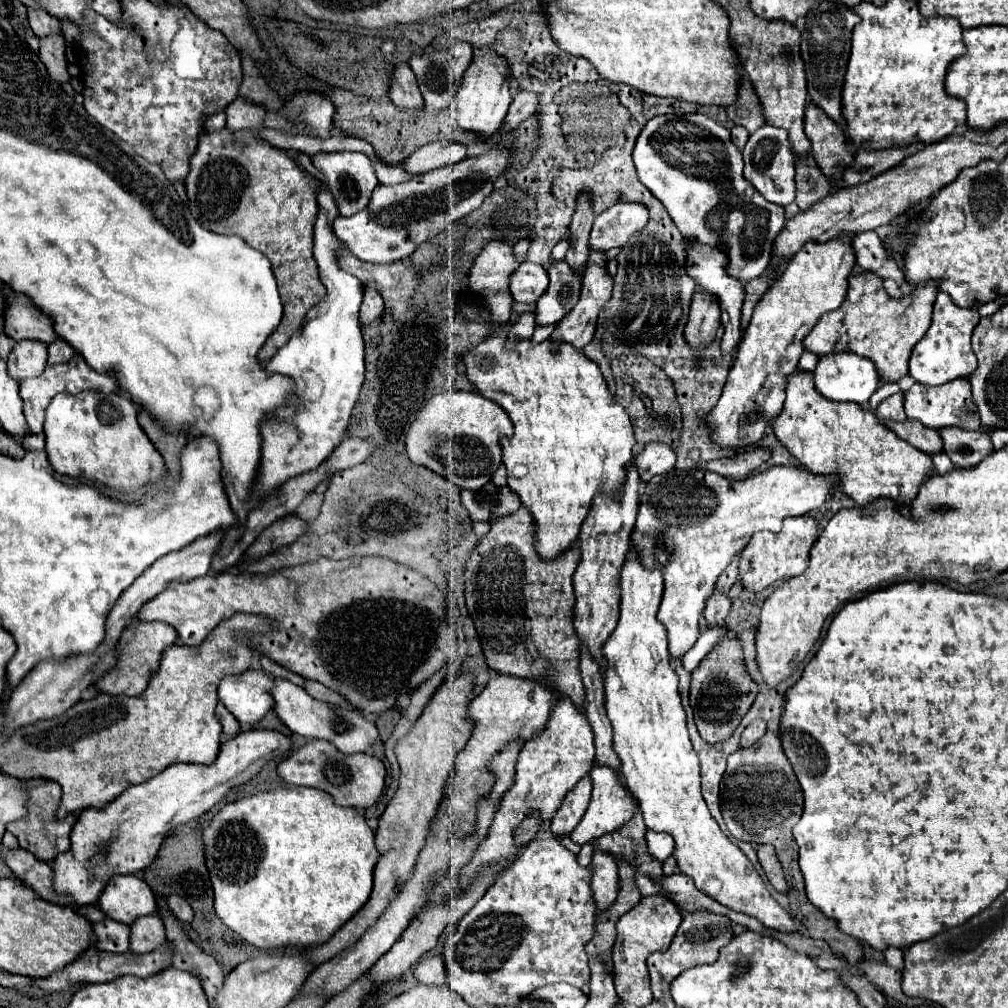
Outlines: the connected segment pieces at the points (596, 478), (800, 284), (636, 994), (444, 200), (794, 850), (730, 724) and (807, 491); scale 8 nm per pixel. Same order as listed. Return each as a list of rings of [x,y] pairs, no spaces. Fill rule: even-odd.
[[[466,291],[458,297],[458,313],[466,321],[484,325],[490,331],[488,339],[482,339],[476,343],[476,347],[472,347],[472,351],[464,351],[464,355],[460,355],[460,363],[464,365],[466,377],[476,387],[476,391],[508,411],[508,417],[514,423],[514,435],[500,439],[502,461],[508,469],[508,487],[520,495],[522,505],[528,507],[534,517],[536,551],[540,557],[552,559],[578,539],[582,521],[594,495],[618,491],[624,483],[624,467],[634,457],[634,429],[622,405],[618,405],[614,395],[608,391],[600,367],[588,359],[584,351],[576,351],[574,347],[568,347],[568,343],[560,343],[560,347],[552,351],[552,337],[542,343],[532,343],[532,339],[518,339],[516,351],[506,349],[512,319],[508,323],[496,323],[484,301],[468,295]]]
[[[842,235],[838,239],[826,241],[826,243],[812,243],[808,241],[786,265],[786,269],[780,273],[780,277],[772,283],[772,287],[762,295],[758,301],[752,321],[748,329],[742,335],[742,341],[738,343],[738,353],[732,363],[732,369],[728,373],[728,381],[724,385],[722,397],[718,399],[716,407],[708,413],[708,427],[714,433],[714,441],[722,447],[744,447],[756,443],[770,421],[780,413],[784,405],[784,385],[786,377],[798,367],[798,359],[804,353],[804,335],[812,331],[812,327],[818,323],[818,319],[840,307],[846,295],[846,283],[848,275],[854,265],[854,251],[852,251],[852,235]]]
[[[650,895],[650,897],[642,897],[636,907],[632,907],[628,913],[624,913],[618,923],[618,935],[616,935],[616,943],[612,947],[612,963],[614,963],[614,985],[618,991],[618,997],[626,1003],[634,1003],[638,1007],[648,1005],[648,1001],[652,1001],[652,991],[650,991],[650,979],[646,975],[646,959],[648,955],[660,951],[664,953],[676,931],[678,925],[682,923],[682,913],[680,909],[668,901],[662,895]]]
[[[496,145],[478,157],[434,169],[398,185],[378,185],[366,209],[352,217],[336,217],[334,233],[348,251],[368,263],[396,263],[410,257],[420,243],[444,231],[456,219],[472,213],[494,191],[494,179],[512,163],[514,151]]]
[[[766,731],[766,735],[762,739],[758,739],[752,747],[748,749],[738,749],[736,753],[732,753],[728,757],[728,767],[726,767],[726,773],[722,777],[722,783],[720,783],[720,811],[722,811],[722,817],[724,817],[724,823],[728,827],[728,831],[740,839],[740,841],[748,841],[748,843],[754,843],[754,845],[760,845],[760,843],[770,843],[776,847],[776,857],[780,859],[782,863],[782,869],[784,869],[784,875],[786,875],[786,881],[788,881],[788,899],[790,899],[790,913],[808,929],[806,933],[812,937],[812,939],[822,939],[830,945],[830,949],[838,955],[844,955],[848,959],[848,963],[856,963],[860,957],[862,957],[862,949],[858,945],[858,941],[850,935],[844,935],[838,927],[836,927],[836,921],[832,919],[826,919],[808,899],[806,899],[806,893],[804,893],[804,879],[802,879],[802,873],[798,869],[798,845],[792,837],[792,829],[794,825],[800,821],[802,817],[802,787],[782,751],[782,745],[780,745],[780,737],[776,735],[776,731]]]
[[[722,625],[724,639],[700,661],[700,665],[692,671],[692,685],[690,685],[690,705],[694,709],[694,719],[698,733],[708,743],[726,741],[732,731],[740,725],[742,717],[750,709],[756,699],[758,683],[750,677],[744,665],[742,655],[742,641],[732,635],[732,631]]]
[[[776,465],[758,475],[750,475],[746,479],[726,479],[718,473],[704,469],[672,469],[666,475],[654,479],[654,487],[644,489],[638,519],[632,531],[634,551],[642,559],[648,569],[660,569],[664,575],[664,599],[660,603],[658,619],[668,629],[668,649],[672,657],[682,657],[698,639],[698,619],[704,611],[706,597],[714,591],[716,579],[728,567],[734,555],[738,555],[750,541],[756,531],[768,529],[772,533],[780,531],[782,521],[792,515],[808,515],[810,511],[820,509],[822,505],[832,501],[832,489],[838,485],[838,475],[816,475],[800,467]],[[656,549],[664,549],[668,555],[666,565],[656,563]]]

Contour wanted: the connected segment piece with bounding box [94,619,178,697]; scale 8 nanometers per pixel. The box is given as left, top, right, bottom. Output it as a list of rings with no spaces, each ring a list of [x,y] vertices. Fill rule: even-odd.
[[[134,619],[120,637],[118,643],[118,663],[112,671],[108,671],[100,681],[96,681],[96,689],[100,693],[108,693],[108,695],[128,695],[128,697],[136,697],[142,695],[150,677],[158,671],[160,659],[162,659],[162,651],[170,645],[174,645],[178,639],[178,633],[172,625],[164,623],[164,621],[140,621]]]

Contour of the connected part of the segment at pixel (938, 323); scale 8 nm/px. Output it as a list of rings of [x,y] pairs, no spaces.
[[[940,291],[934,303],[932,325],[928,333],[912,349],[908,375],[922,385],[944,385],[952,379],[968,377],[976,369],[976,357],[970,347],[970,337],[978,321],[980,321],[978,311],[956,307],[956,303],[952,303],[952,299]]]

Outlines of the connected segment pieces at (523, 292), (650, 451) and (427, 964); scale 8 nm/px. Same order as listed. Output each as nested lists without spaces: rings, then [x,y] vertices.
[[[524,261],[518,267],[518,273],[510,277],[510,291],[518,295],[520,303],[536,303],[540,295],[544,295],[548,287],[548,273],[542,265]]]
[[[648,443],[634,463],[642,481],[650,481],[654,475],[666,473],[674,467],[676,451],[666,443]]]
[[[434,955],[418,963],[414,969],[414,975],[420,983],[426,985],[444,985],[446,983],[446,967],[444,967],[444,957]]]

